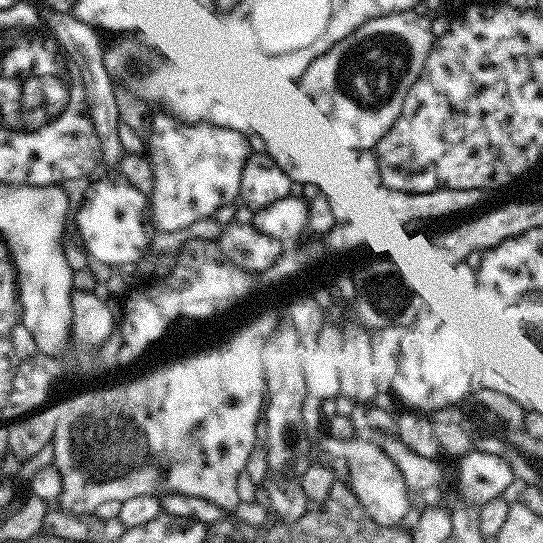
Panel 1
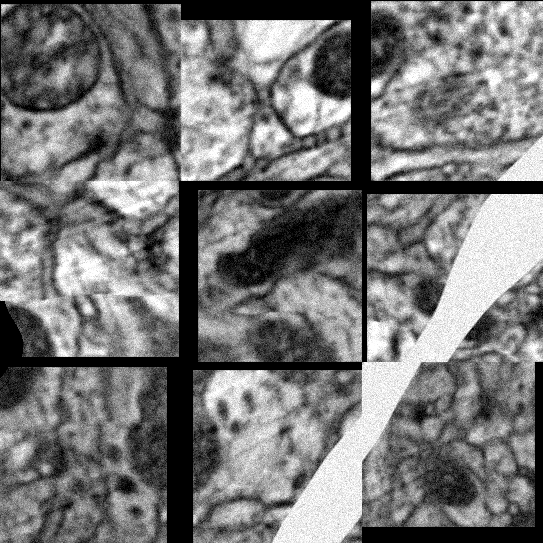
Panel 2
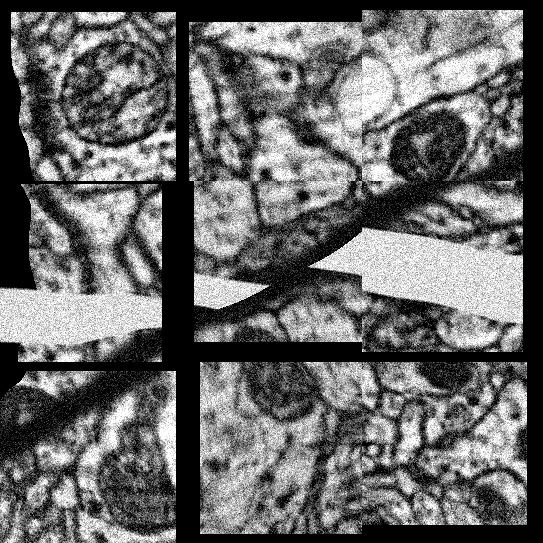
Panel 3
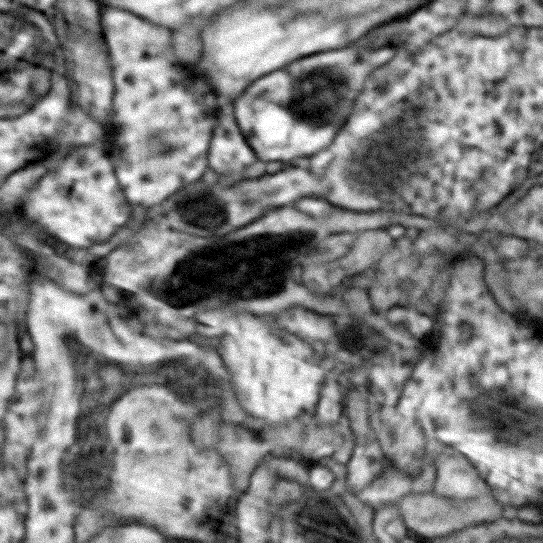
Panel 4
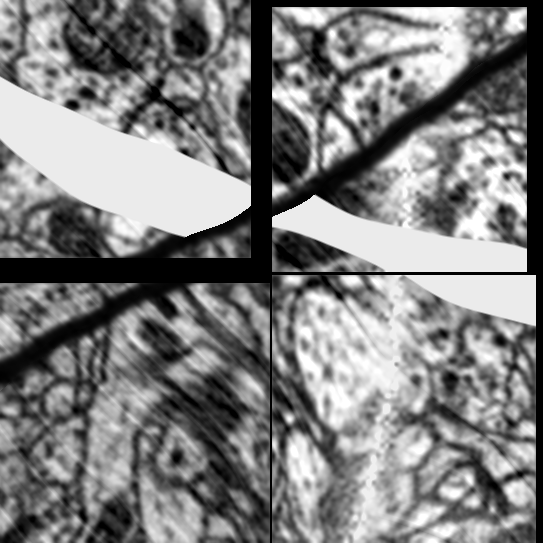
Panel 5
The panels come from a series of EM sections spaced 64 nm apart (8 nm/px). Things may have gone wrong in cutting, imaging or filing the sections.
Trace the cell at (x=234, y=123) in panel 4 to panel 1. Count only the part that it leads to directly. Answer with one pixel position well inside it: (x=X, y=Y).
(x=264, y=182)

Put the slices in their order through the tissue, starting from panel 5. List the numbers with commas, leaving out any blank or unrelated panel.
5, 4, 2, 3, 1

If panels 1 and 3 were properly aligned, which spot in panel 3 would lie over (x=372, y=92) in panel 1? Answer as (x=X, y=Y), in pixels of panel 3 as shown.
(x=427, y=169)

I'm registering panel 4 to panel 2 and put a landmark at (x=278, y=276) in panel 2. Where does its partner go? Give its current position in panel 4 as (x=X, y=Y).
(x=199, y=304)

